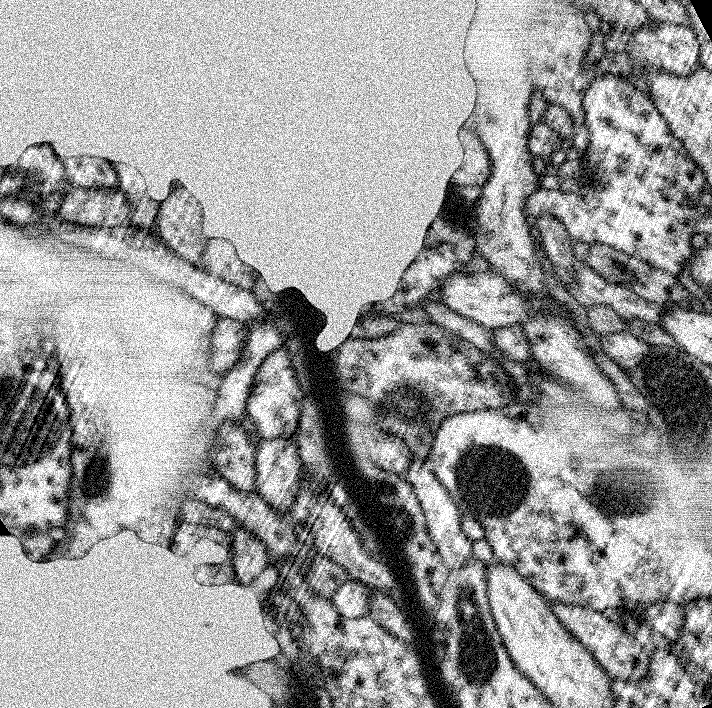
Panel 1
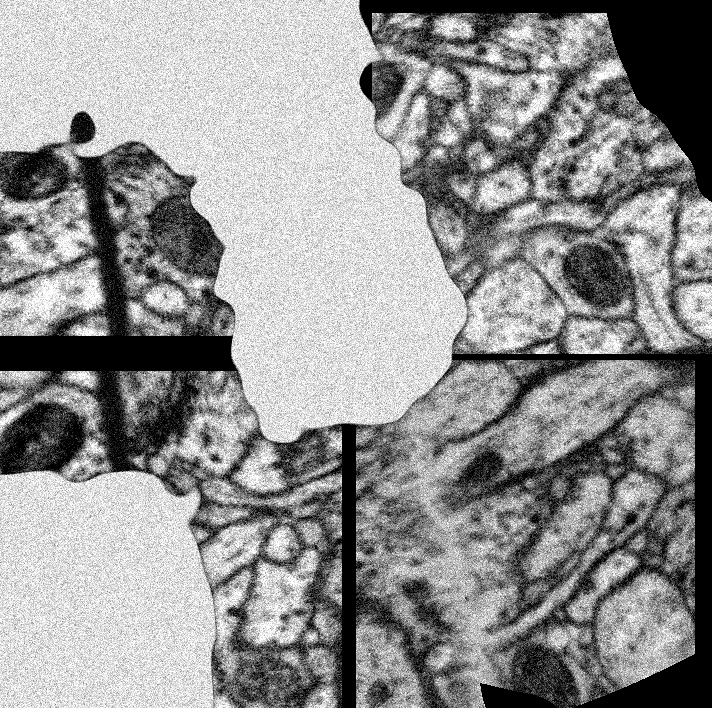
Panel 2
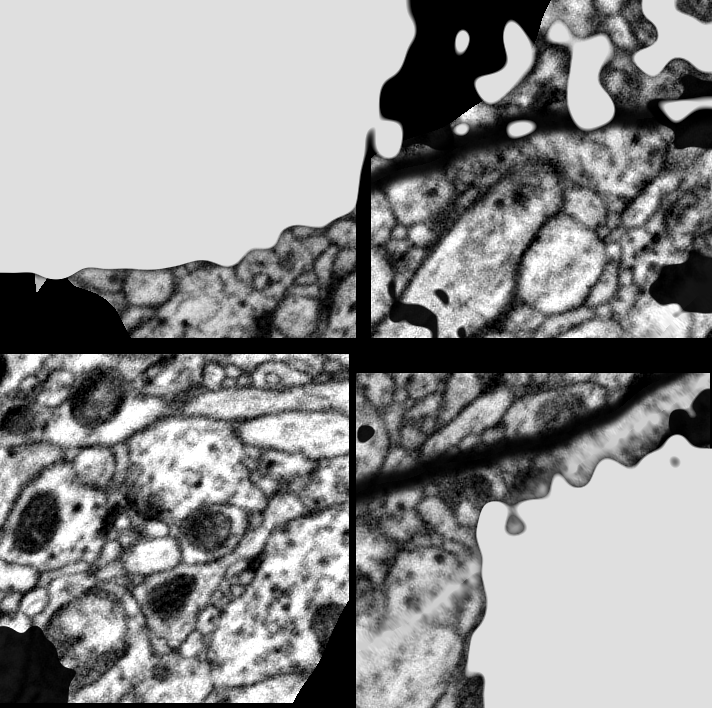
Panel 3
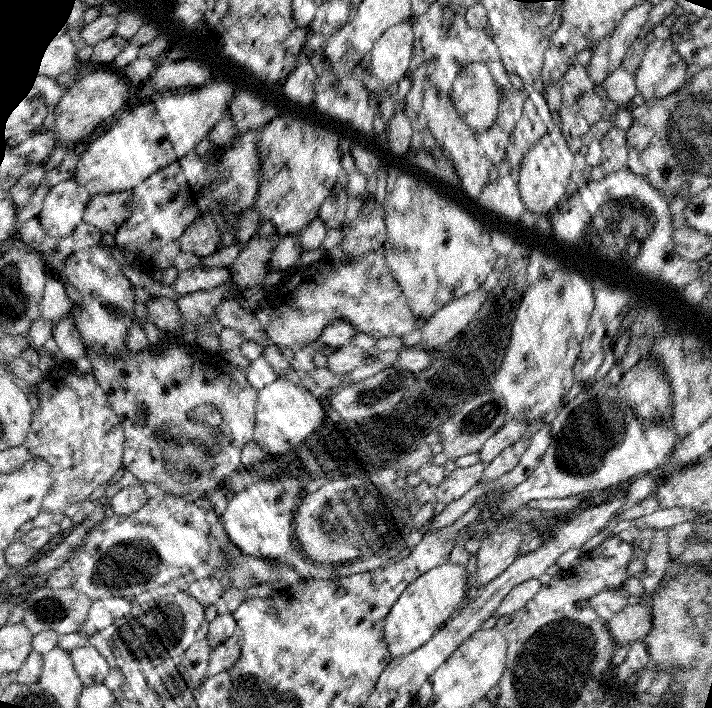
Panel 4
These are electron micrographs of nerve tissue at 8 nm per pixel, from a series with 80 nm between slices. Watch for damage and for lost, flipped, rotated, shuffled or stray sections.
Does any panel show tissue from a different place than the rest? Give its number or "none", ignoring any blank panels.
4

